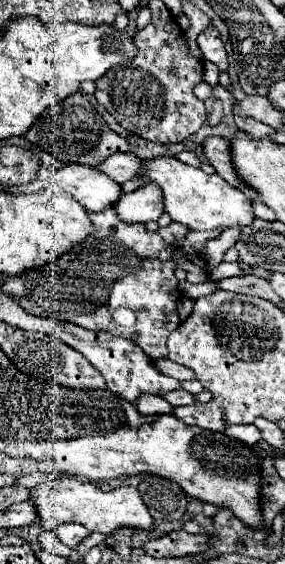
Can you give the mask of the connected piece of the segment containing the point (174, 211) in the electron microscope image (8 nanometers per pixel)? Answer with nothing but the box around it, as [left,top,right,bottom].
[141,157,255,231]

